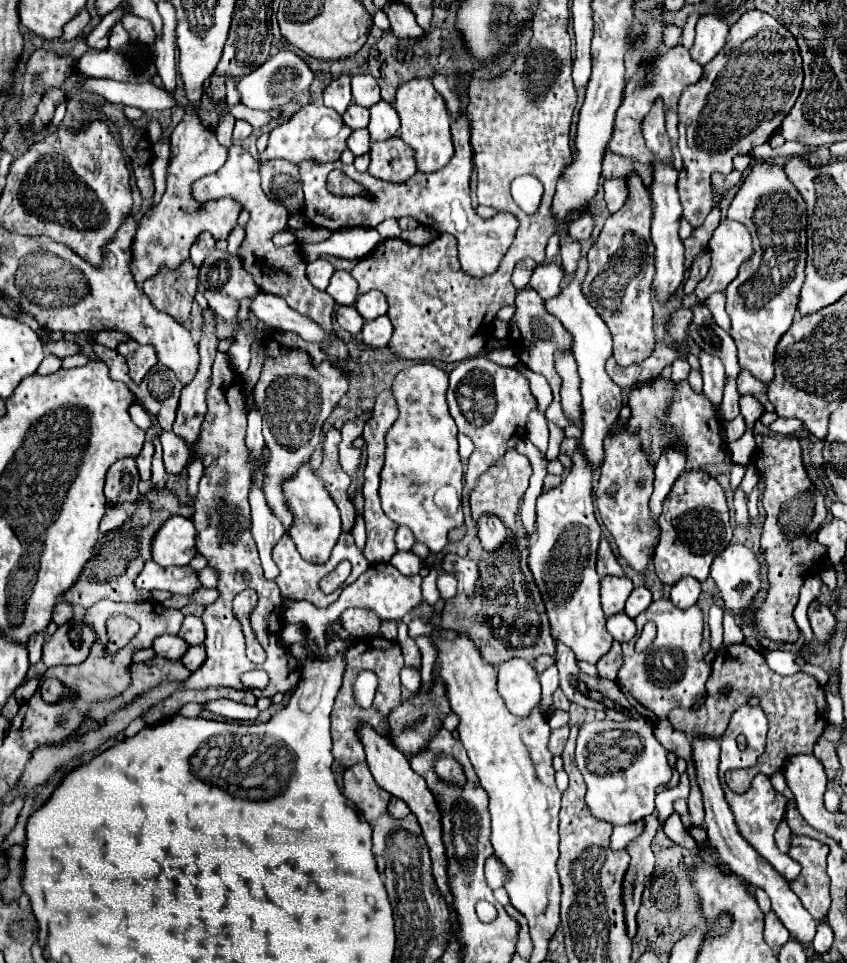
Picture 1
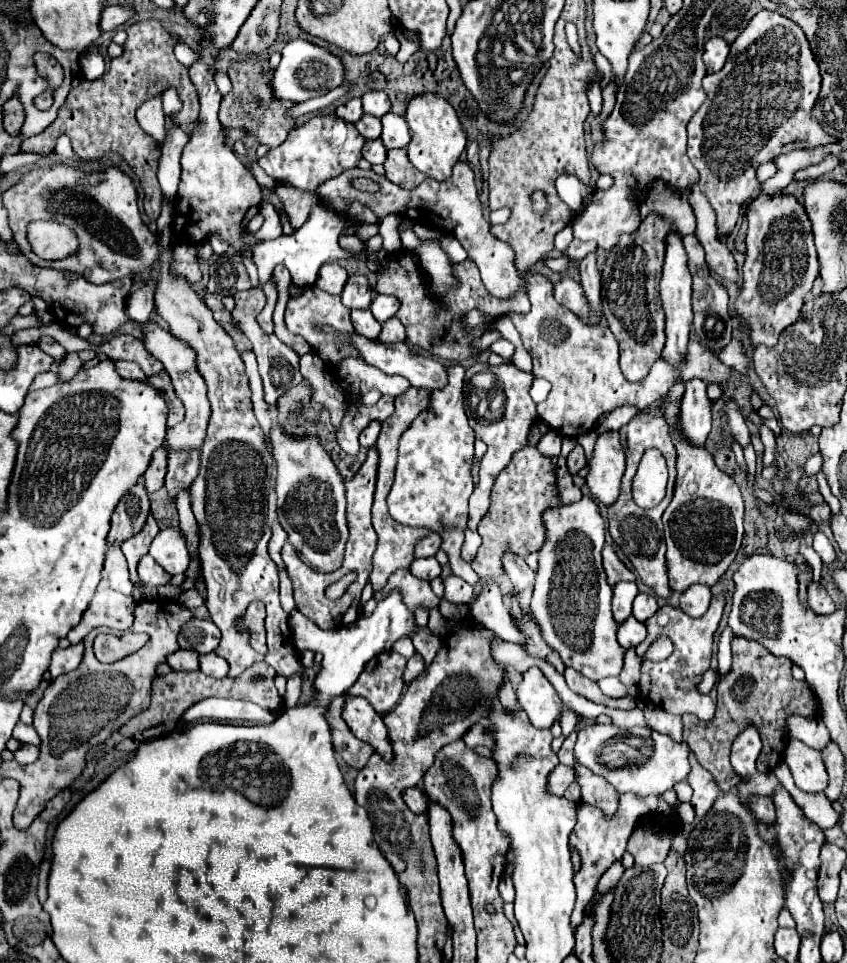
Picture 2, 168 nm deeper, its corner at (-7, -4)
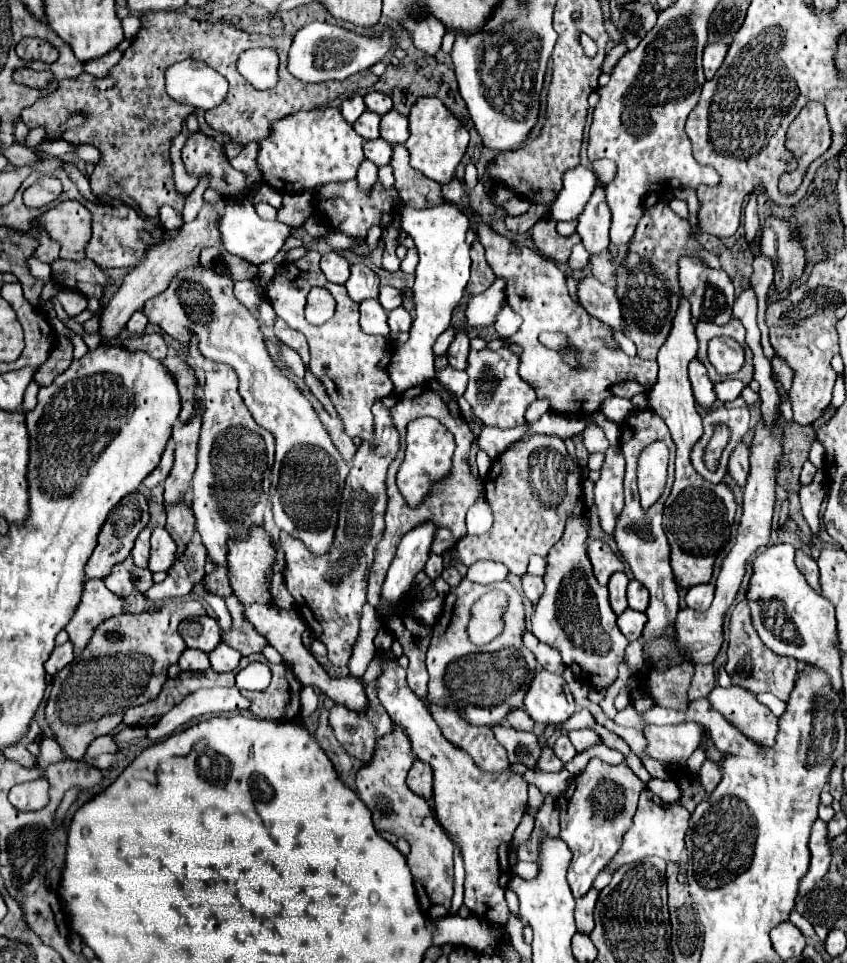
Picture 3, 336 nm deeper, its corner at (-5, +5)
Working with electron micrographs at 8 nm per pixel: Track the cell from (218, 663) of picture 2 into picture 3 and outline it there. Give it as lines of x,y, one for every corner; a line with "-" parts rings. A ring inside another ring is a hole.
221,643
217,649
213,649
213,651
209,653
211,669
213,669
213,671
221,671
221,673
233,671
233,669
239,665
241,657
243,657
243,655
237,653
237,649
233,649
233,647

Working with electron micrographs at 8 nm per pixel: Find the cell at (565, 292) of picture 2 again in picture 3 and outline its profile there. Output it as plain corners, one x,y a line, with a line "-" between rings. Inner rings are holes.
585,275
579,279
579,299
583,309
609,325
611,329
625,329
621,301
617,301
615,285
603,285
593,275

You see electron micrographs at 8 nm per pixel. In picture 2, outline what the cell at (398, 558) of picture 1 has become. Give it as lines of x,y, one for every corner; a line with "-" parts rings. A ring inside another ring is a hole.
415,558
409,566
411,574
417,576
417,578
423,578
423,580
433,580
435,576
441,574
441,566
435,558

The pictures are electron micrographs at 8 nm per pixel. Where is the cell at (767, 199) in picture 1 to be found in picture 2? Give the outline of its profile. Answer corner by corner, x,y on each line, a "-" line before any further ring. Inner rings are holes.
779,192
775,196
759,194
747,204
747,252
743,264
743,284
735,300
735,314
747,326
747,342
755,346
775,346
779,334
799,322
805,296
817,278
817,252
813,246
811,220
803,204
793,196

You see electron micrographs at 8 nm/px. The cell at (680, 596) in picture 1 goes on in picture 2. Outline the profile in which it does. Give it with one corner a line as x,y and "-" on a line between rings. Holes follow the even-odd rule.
695,584
695,586
689,586
681,594
679,606
691,618
699,618
699,616
703,616
707,612
709,600
711,600
711,590
707,586
703,586
703,584

